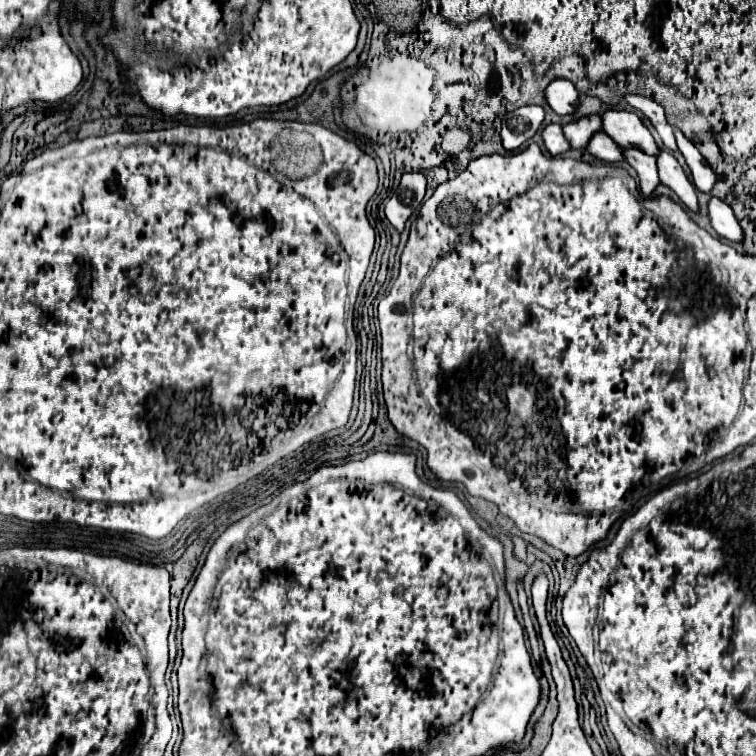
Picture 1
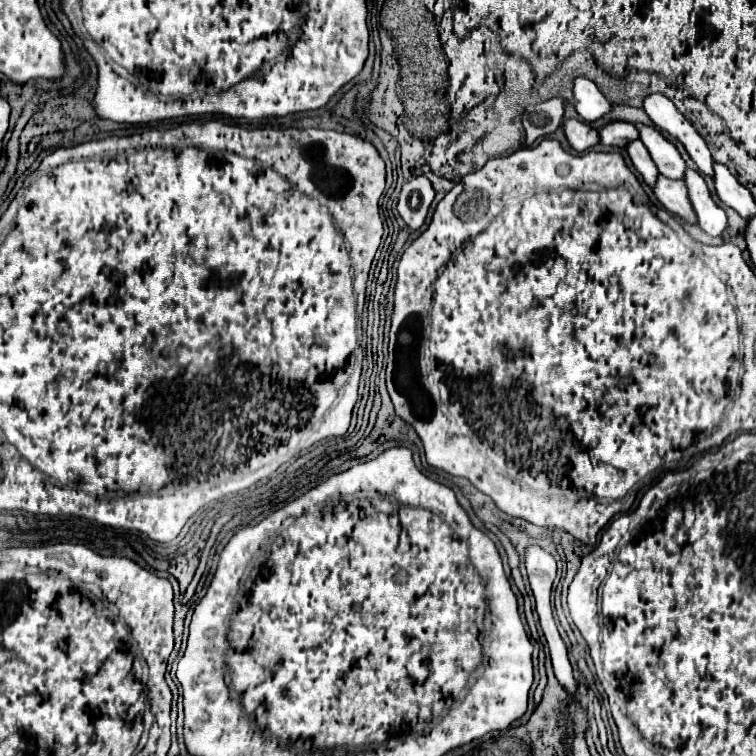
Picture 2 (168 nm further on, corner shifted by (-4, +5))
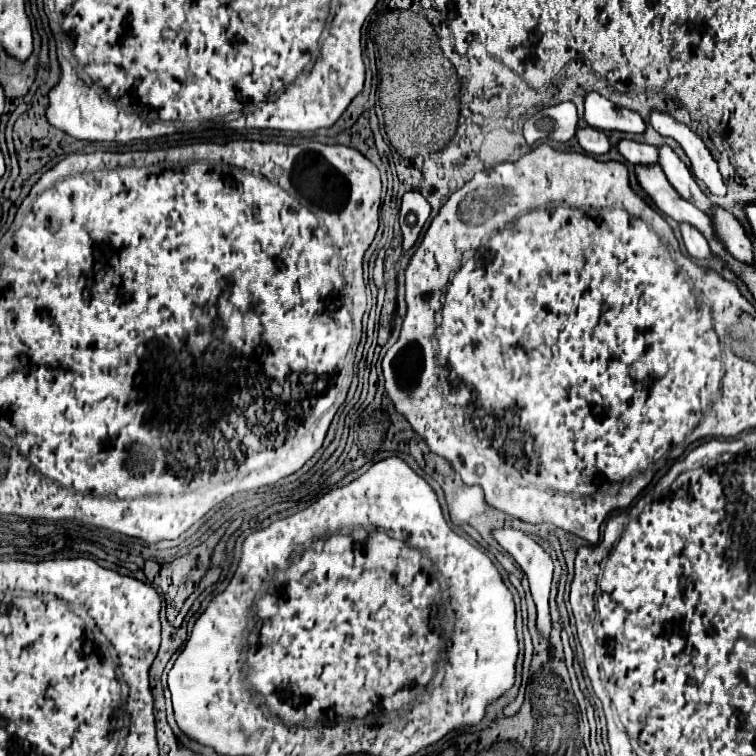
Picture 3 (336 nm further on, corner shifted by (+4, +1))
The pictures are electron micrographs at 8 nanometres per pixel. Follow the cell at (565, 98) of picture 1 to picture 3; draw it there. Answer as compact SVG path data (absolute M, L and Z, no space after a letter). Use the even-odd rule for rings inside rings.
M596 92L586 94L584 120L598 130L618 130L626 134L644 134L648 126L638 112L616 106Z

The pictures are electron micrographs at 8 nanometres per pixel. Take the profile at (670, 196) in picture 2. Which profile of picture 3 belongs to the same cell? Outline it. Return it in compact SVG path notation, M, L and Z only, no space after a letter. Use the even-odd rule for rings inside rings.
M680 226L680 232L684 238L684 246L692 258L706 260L712 256L712 252L708 250L708 242L704 242L704 236L700 232L692 230L690 226Z

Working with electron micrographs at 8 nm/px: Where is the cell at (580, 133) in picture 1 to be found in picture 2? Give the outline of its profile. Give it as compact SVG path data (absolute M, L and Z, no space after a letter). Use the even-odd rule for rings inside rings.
M612 120L608 122L604 128L598 130L598 138L602 146L616 146L622 148L624 144L628 144L630 140L636 140L636 128L630 122L624 120Z

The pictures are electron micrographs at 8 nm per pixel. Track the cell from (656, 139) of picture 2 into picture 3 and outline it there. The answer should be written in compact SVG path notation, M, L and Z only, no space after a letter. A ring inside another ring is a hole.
M660 146L658 150L660 150L660 166L662 166L668 182L672 182L672 186L676 188L676 192L682 198L686 198L688 202L692 202L696 208L700 208L702 212L714 214L714 204L700 190L694 176L686 168L686 164L674 154L674 150L668 148L668 146Z

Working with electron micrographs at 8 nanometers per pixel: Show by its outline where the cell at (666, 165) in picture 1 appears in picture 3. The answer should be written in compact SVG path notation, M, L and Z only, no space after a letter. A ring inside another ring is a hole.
M716 208L712 220L716 220L716 226L720 226L720 238L728 246L728 252L742 262L752 264L754 262L752 236L746 232L746 228L730 212L722 208Z

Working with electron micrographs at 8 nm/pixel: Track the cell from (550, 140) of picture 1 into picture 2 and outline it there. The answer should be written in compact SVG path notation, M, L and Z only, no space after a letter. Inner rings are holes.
M564 120L562 130L564 130L564 136L566 136L568 144L578 152L596 146L596 130L590 128L582 120Z

